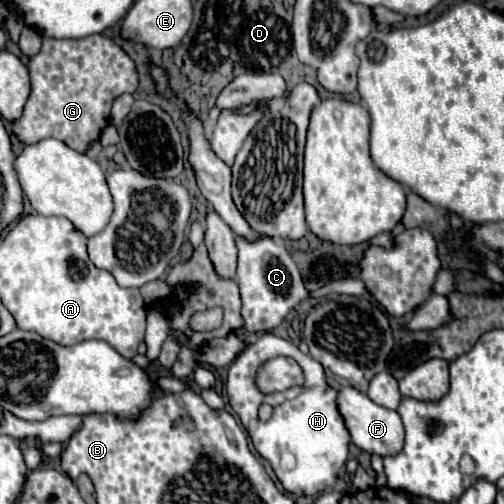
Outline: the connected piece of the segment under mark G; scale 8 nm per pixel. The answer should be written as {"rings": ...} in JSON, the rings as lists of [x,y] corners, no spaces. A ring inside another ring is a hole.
{"rings":[[[88,35],[80,39],[56,39],[44,37],[42,49],[28,61],[32,93],[24,107],[22,119],[14,121],[14,133],[22,143],[36,143],[38,139],[56,137],[76,151],[86,151],[88,143],[98,139],[110,119],[112,103],[122,93],[134,93],[138,87],[138,73],[132,59],[106,35]]]}

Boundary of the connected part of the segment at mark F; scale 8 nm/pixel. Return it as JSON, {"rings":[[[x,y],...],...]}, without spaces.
{"rings":[[[340,387],[338,409],[340,409],[342,417],[346,419],[346,427],[350,431],[352,443],[356,447],[360,447],[362,451],[366,451],[370,455],[376,453],[380,457],[392,457],[392,455],[398,455],[402,451],[404,427],[402,427],[402,419],[396,411],[376,405],[372,399],[368,399],[366,393],[360,393],[352,387]]]}

